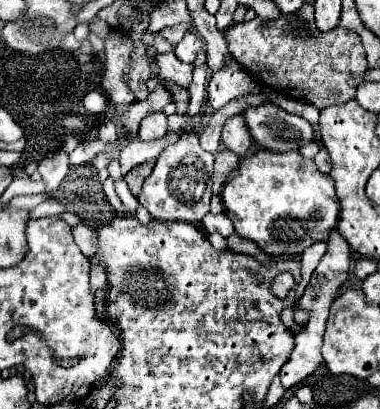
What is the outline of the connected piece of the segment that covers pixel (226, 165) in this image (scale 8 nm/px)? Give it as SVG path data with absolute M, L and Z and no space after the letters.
M226 149L214 153L214 157L216 157L216 161L214 161L212 189L214 189L214 193L218 195L218 193L222 193L222 187L224 187L224 183L226 183L226 179L230 177L230 173L238 169L240 159L238 159L232 151L226 151Z

